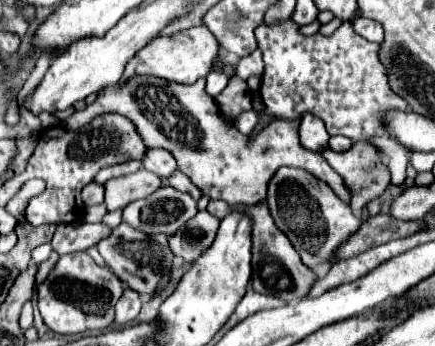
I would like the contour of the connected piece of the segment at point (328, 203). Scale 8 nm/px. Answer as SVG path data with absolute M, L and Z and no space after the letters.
M281 167L269 183L267 205L275 225L289 237L309 269L327 263L361 225L361 221L351 213L349 203L343 203L327 183L315 179L303 169Z

